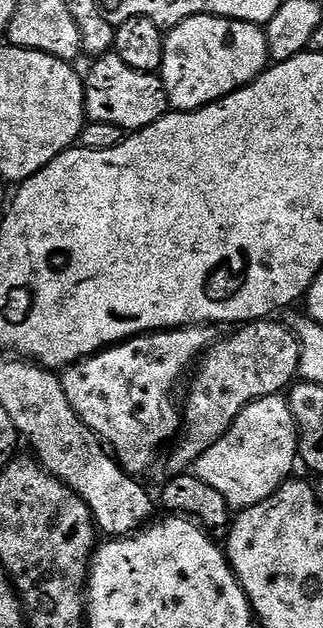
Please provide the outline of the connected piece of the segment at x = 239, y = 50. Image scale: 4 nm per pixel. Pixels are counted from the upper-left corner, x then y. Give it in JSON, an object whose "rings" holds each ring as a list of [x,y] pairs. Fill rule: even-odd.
{"rings":[[[192,16],[179,26],[168,29],[163,50],[163,62],[159,73],[167,90],[170,109],[179,112],[194,112],[221,100],[235,90],[245,88],[270,67],[269,47],[262,25],[229,20],[226,16]]]}

